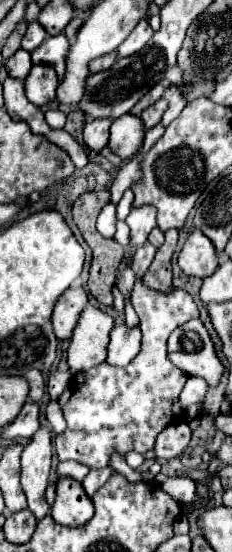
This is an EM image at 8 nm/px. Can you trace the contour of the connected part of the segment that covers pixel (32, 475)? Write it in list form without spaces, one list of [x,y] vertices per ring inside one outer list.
[[[40,430],[32,436],[30,444],[22,452],[22,488],[28,498],[28,508],[38,520],[50,512],[44,498],[50,476],[50,464],[52,440],[48,432]]]

